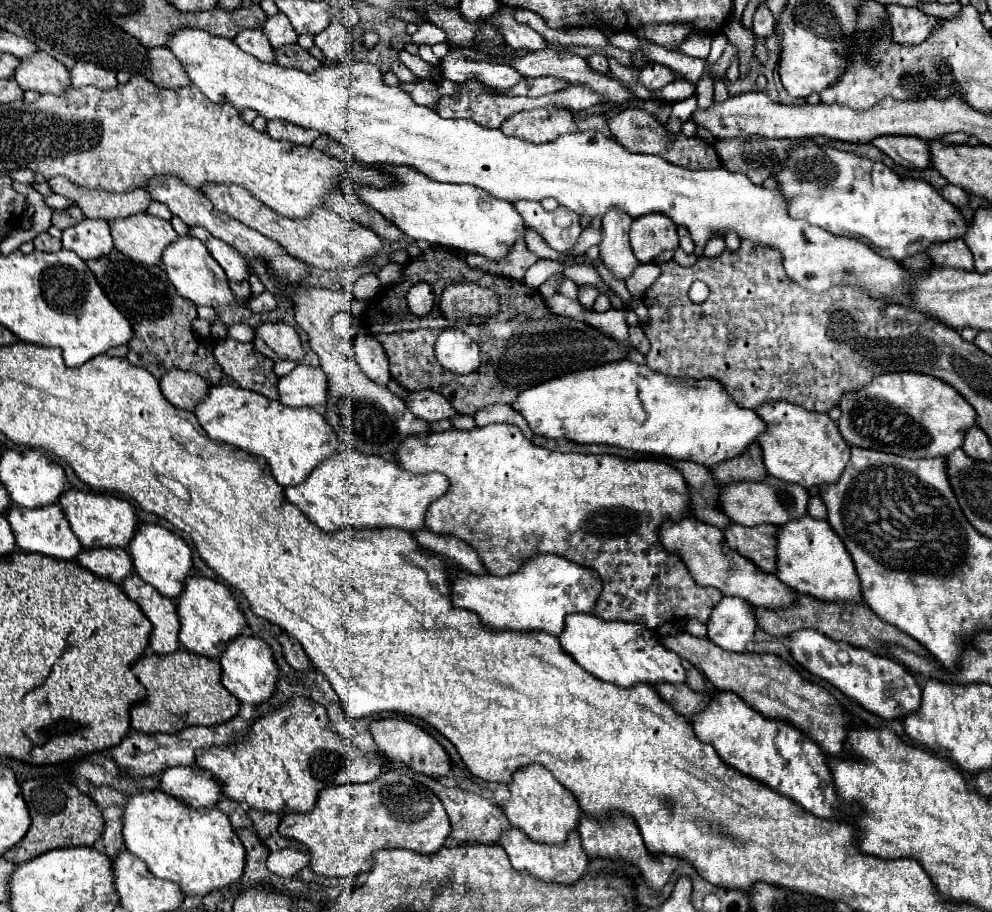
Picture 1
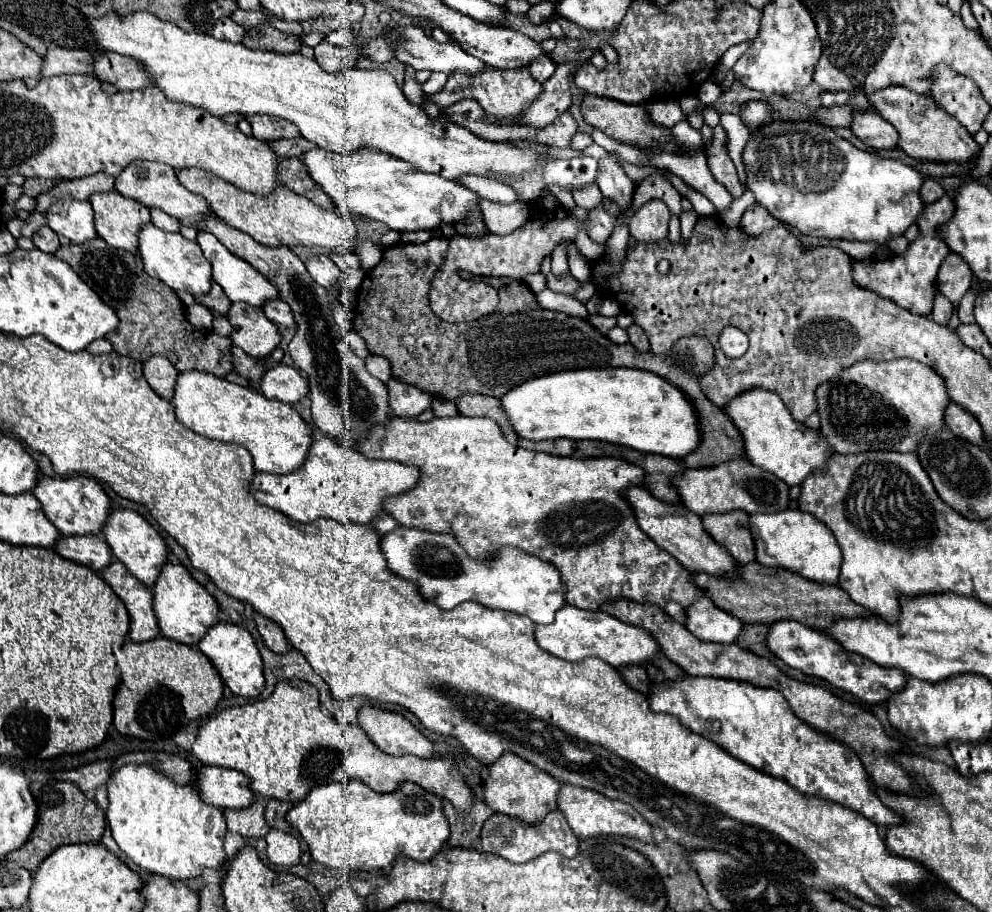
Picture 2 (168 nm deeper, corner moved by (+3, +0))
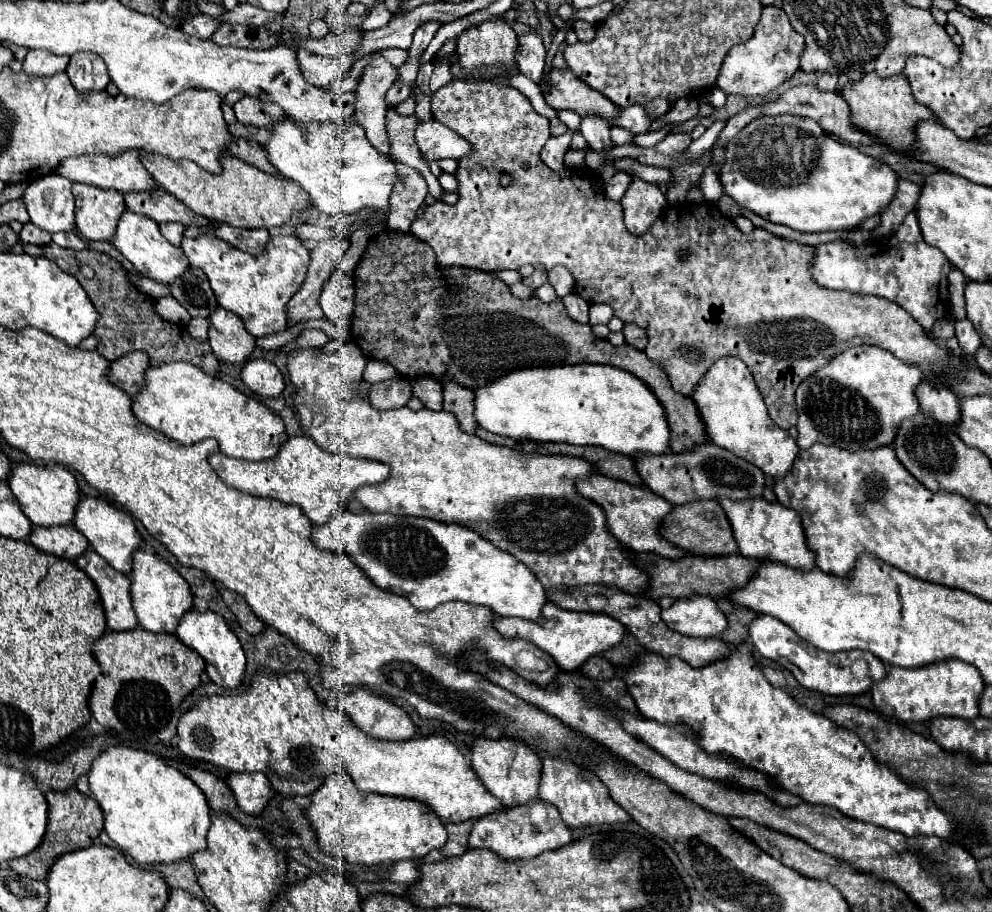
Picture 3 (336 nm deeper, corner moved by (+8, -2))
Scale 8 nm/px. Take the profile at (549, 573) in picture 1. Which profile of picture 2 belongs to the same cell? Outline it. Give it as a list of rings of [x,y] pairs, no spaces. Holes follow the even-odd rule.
[[[399,526],[381,536],[381,552],[393,574],[413,580],[421,596],[441,610],[451,610],[461,602],[475,600],[489,608],[523,614],[535,624],[551,624],[555,612],[565,606],[565,586],[561,584],[559,572],[549,562],[541,562],[515,546],[503,546],[489,560],[481,560],[471,558],[453,534]]]

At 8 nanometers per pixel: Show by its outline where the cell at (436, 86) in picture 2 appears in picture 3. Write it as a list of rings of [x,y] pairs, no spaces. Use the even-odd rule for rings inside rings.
[[[452,80],[448,82],[446,86],[442,86],[438,92],[434,92],[432,96],[432,114],[436,120],[440,120],[444,126],[448,126],[450,130],[458,132],[462,138],[466,138],[468,142],[472,142],[474,146],[474,152],[470,156],[464,156],[458,160],[458,170],[456,170],[456,178],[460,182],[460,200],[454,204],[454,206],[444,206],[444,204],[432,204],[428,206],[420,218],[416,218],[412,222],[412,234],[416,232],[416,238],[424,240],[426,244],[432,246],[432,250],[436,252],[436,262],[438,266],[462,266],[462,268],[474,268],[474,270],[482,270],[482,272],[490,272],[490,274],[496,274],[496,272],[502,272],[502,270],[520,270],[524,264],[536,264],[538,260],[546,266],[546,268],[552,268],[556,264],[562,264],[566,266],[574,280],[576,280],[576,288],[574,292],[578,296],[582,296],[586,302],[590,304],[598,304],[598,302],[606,302],[612,306],[614,310],[614,316],[618,316],[622,322],[636,322],[640,328],[646,330],[648,334],[648,346],[646,346],[646,356],[652,358],[652,360],[658,360],[670,380],[672,380],[672,386],[676,388],[676,392],[684,394],[684,396],[690,396],[692,390],[698,386],[698,382],[704,378],[704,374],[708,372],[710,364],[714,364],[718,358],[722,356],[738,356],[752,372],[754,380],[758,382],[758,388],[766,400],[766,406],[768,406],[768,412],[770,412],[770,418],[784,430],[788,430],[790,426],[794,426],[798,422],[798,414],[796,414],[796,388],[808,378],[812,376],[814,372],[818,372],[820,368],[824,368],[824,364],[828,364],[834,356],[838,356],[840,352],[852,348],[852,346],[858,346],[858,344],[872,344],[872,346],[878,346],[878,348],[884,348],[888,352],[892,352],[898,360],[904,360],[906,364],[912,364],[916,368],[920,368],[924,372],[924,380],[928,384],[934,384],[934,386],[940,386],[940,388],[950,388],[948,382],[946,382],[946,374],[950,370],[958,372],[960,368],[968,366],[966,358],[960,358],[956,354],[952,354],[946,346],[940,346],[938,340],[934,336],[930,336],[904,308],[900,308],[898,304],[886,300],[886,298],[878,298],[878,296],[860,296],[860,294],[850,294],[850,292],[836,292],[836,290],[828,290],[828,288],[822,288],[816,284],[816,280],[812,278],[812,260],[816,256],[816,248],[814,246],[806,246],[806,244],[798,244],[794,240],[788,240],[788,238],[782,238],[782,236],[776,236],[776,234],[770,234],[768,230],[764,228],[754,228],[754,232],[750,234],[742,234],[734,222],[726,216],[722,216],[718,212],[718,208],[710,202],[704,202],[704,204],[680,204],[680,206],[672,206],[668,208],[660,220],[656,220],[656,224],[652,224],[652,230],[648,230],[644,236],[634,236],[626,230],[624,226],[624,218],[622,218],[622,207],[620,202],[608,202],[604,200],[602,196],[602,184],[590,176],[584,176],[584,174],[578,174],[578,172],[572,172],[570,176],[562,178],[558,174],[554,174],[542,160],[540,160],[540,150],[544,146],[544,142],[550,138],[550,132],[548,132],[548,118],[540,116],[532,102],[528,100],[528,96],[524,96],[520,90],[516,88],[500,88],[496,84],[466,84],[466,80]],[[500,174],[512,174],[514,182],[508,186],[508,188],[502,188],[496,180]],[[686,250],[686,258],[682,260],[678,256],[678,252]],[[682,346],[692,346],[692,348],[698,348],[702,350],[704,354],[704,360],[698,362],[698,364],[692,364],[688,360],[682,358],[680,354],[680,348]]]

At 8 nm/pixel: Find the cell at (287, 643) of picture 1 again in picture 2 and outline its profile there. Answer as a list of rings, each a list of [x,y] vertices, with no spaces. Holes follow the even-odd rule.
[[[255,612],[255,624],[257,624],[257,630],[259,630],[259,634],[261,634],[261,638],[269,650],[275,650],[279,654],[289,650],[287,638],[285,638],[283,630],[279,628],[279,624],[275,624],[273,620],[269,620],[267,616],[257,614],[257,612]]]

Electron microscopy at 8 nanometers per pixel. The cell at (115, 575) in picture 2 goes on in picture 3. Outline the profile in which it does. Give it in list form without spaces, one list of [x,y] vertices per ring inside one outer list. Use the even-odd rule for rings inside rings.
[[[88,550],[80,560],[76,560],[76,566],[82,568],[96,584],[106,610],[108,628],[114,632],[138,628],[138,618],[136,612],[132,610],[130,600],[130,578],[114,570],[94,550]]]

